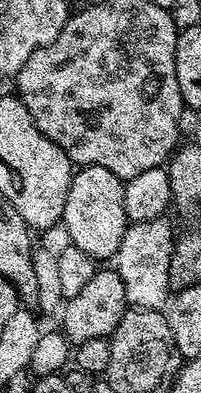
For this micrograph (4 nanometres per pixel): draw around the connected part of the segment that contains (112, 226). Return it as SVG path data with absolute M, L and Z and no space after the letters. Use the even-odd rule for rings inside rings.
M84 165L72 176L69 199L65 199L65 211L61 222L67 228L66 240L76 245L85 255L103 263L114 258L121 247L121 239L129 224L123 198L124 182L113 171L96 165Z

